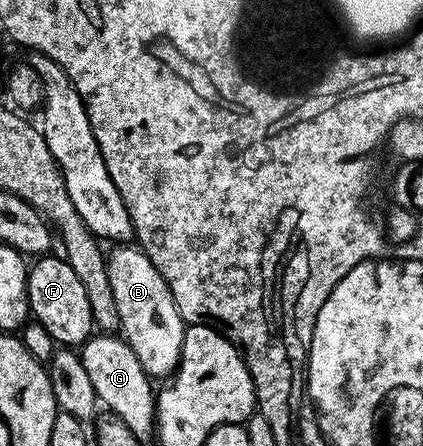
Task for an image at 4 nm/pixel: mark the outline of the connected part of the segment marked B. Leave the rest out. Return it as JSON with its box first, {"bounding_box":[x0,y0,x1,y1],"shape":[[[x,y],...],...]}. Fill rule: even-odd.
{"bounding_box":[106,243,186,379],"shape":[[[128,243],[121,244],[106,257],[110,291],[114,293],[114,307],[118,307],[119,332],[134,355],[138,355],[138,363],[142,363],[149,377],[168,379],[180,366],[186,326],[182,315],[178,315],[178,307],[174,303],[174,295],[170,295],[166,279],[162,279],[143,249],[132,247]]]}

